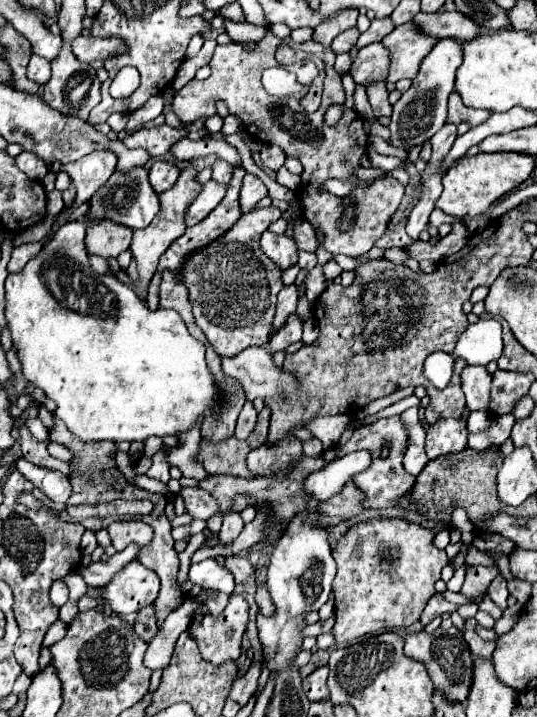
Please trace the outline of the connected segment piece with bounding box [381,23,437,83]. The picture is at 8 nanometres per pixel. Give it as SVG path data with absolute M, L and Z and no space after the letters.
M411 23L395 27L387 37L381 41L389 49L389 73L387 83L397 83L399 79L413 79L419 73L421 61L431 53L433 45L437 43L433 37L417 33Z

